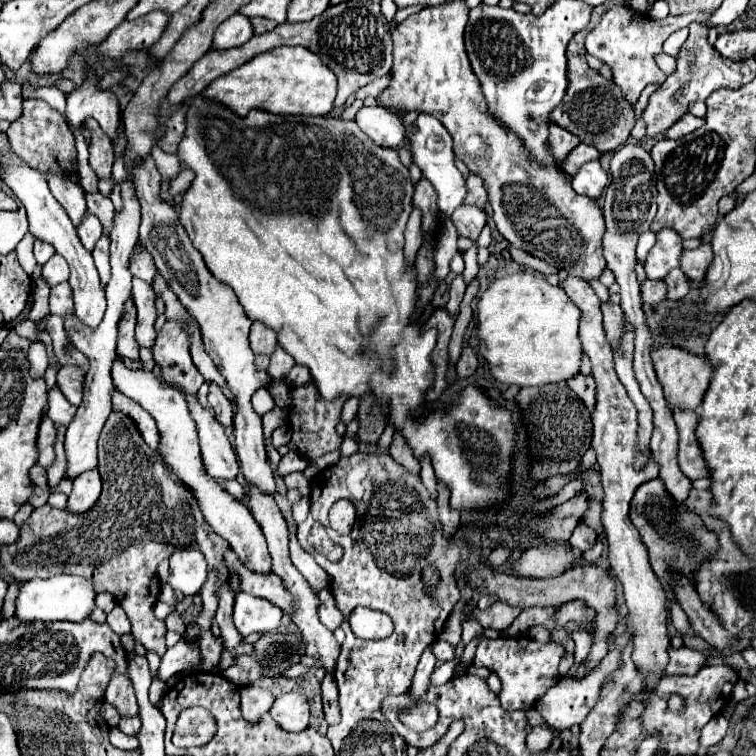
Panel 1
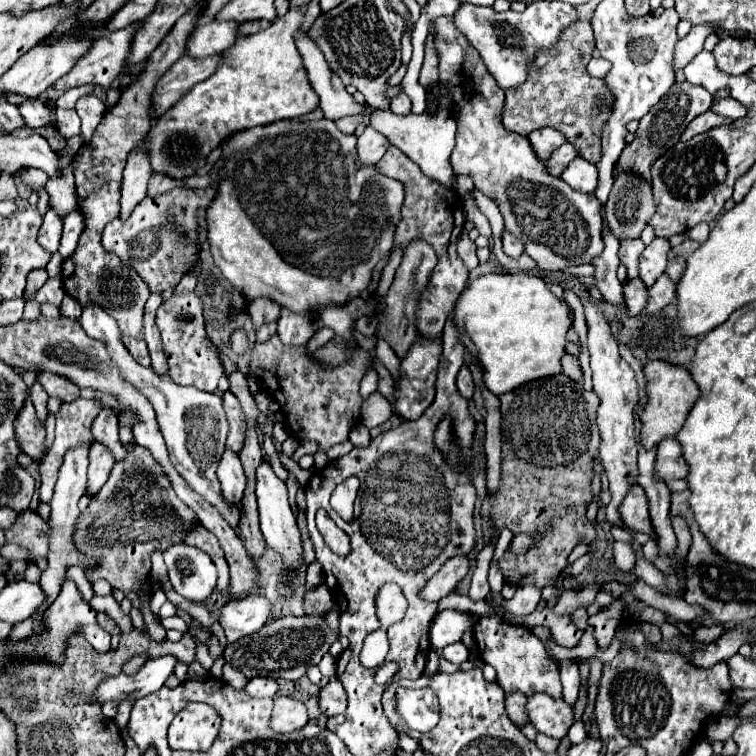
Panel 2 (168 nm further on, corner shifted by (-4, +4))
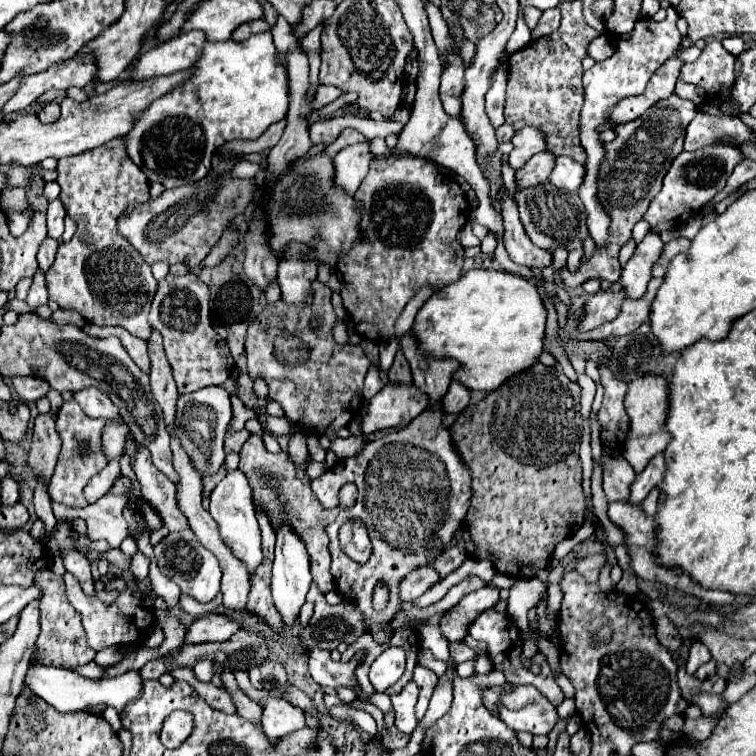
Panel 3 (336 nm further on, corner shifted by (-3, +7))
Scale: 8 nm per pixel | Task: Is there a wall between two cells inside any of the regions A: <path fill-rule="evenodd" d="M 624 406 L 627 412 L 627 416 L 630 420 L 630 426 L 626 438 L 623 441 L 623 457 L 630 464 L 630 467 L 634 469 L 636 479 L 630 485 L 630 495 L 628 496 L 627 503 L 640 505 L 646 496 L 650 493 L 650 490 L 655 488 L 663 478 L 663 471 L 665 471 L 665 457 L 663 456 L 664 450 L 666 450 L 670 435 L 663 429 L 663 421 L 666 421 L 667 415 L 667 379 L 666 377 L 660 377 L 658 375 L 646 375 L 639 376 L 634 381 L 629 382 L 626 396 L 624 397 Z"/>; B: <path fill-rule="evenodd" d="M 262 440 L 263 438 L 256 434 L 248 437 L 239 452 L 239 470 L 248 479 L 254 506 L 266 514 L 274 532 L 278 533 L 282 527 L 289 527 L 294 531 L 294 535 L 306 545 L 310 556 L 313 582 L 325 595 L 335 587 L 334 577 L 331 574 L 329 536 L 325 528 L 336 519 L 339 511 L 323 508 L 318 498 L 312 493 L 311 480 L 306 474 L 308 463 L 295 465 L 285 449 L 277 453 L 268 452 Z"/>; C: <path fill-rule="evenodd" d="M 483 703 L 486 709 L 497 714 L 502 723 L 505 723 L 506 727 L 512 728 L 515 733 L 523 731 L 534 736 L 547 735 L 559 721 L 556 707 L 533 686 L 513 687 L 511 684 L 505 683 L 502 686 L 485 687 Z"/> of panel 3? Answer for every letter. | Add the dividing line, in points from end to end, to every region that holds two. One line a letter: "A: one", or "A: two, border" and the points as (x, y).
A: two, border (662, 453), (658, 453), (637, 475)
B: one
C: two, border (513, 688), (504, 690), (499, 695), (496, 713)

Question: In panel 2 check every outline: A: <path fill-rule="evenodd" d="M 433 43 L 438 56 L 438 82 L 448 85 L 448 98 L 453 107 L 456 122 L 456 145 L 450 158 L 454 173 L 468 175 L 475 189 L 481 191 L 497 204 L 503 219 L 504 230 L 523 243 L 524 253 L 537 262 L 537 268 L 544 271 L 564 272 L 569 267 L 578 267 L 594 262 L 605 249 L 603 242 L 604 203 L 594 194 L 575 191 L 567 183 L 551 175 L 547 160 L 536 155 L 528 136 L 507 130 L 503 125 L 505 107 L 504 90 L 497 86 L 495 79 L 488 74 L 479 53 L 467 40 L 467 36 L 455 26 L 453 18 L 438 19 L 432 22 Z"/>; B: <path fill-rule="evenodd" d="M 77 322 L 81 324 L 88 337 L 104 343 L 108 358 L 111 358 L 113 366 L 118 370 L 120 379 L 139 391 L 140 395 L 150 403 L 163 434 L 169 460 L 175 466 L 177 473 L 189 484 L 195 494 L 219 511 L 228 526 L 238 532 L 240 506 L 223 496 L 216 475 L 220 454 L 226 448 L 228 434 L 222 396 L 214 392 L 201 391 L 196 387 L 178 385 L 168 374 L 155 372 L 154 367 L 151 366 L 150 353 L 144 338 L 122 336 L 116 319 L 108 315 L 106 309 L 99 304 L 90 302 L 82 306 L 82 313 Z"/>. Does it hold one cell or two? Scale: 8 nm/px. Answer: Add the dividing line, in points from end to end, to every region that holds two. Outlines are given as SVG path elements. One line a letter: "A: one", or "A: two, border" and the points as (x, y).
A: one
B: two, border (122, 336), (122, 341), (131, 355), (139, 363), (150, 366)

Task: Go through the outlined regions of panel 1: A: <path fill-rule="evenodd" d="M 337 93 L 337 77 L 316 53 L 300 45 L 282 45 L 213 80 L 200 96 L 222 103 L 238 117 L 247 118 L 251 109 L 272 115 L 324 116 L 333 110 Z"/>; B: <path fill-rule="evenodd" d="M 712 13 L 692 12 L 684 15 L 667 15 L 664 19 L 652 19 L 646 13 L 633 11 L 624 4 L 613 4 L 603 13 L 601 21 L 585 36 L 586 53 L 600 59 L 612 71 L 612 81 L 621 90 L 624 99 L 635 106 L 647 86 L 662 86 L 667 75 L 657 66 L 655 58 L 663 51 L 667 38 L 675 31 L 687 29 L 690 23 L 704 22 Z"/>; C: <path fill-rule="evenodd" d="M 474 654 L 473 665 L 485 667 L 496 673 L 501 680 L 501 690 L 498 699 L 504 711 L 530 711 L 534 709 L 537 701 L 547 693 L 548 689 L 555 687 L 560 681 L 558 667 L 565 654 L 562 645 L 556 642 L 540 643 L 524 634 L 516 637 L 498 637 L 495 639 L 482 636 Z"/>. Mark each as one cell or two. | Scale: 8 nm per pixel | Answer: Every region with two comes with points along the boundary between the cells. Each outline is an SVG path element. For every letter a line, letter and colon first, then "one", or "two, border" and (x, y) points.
A: one
B: one
C: one

